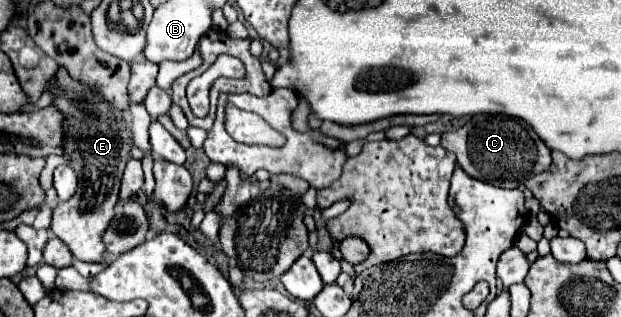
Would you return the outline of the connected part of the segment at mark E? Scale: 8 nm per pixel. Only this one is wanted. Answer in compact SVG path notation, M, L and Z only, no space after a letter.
M58 67L58 75L50 79L46 93L52 93L54 99L50 107L58 107L66 115L66 143L64 155L70 159L70 167L78 175L78 189L66 201L56 205L52 217L52 231L62 239L72 255L80 261L102 261L104 245L102 233L114 217L114 205L118 201L122 171L128 163L132 149L132 127L124 119L122 111L114 111L110 105L104 105L86 83L78 83L66 67Z

